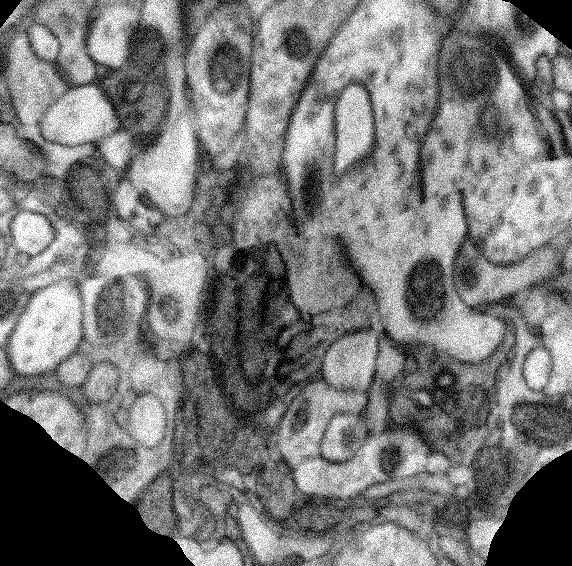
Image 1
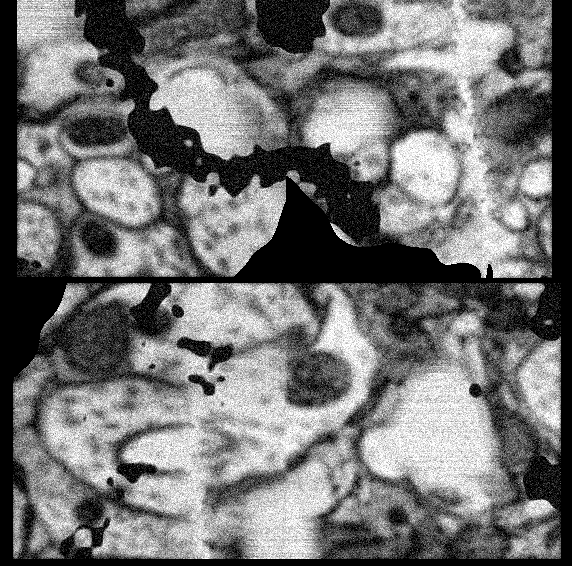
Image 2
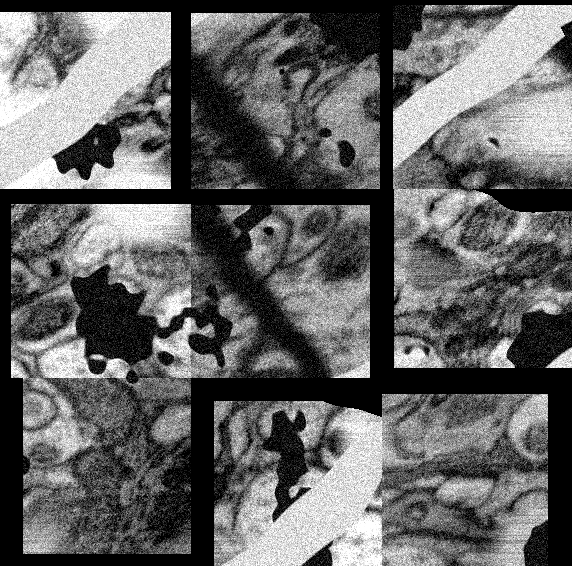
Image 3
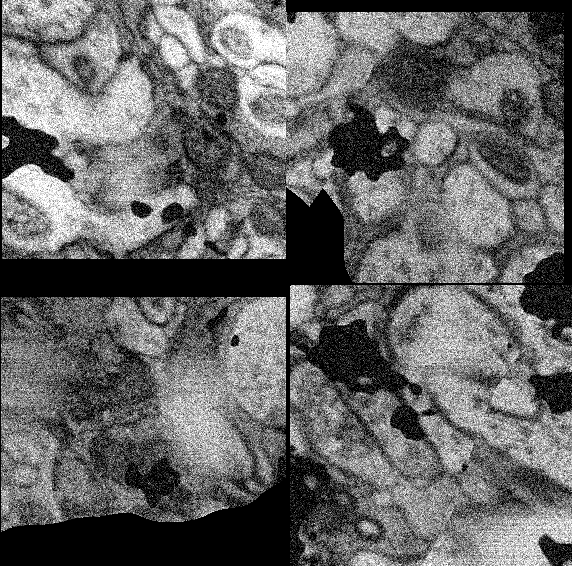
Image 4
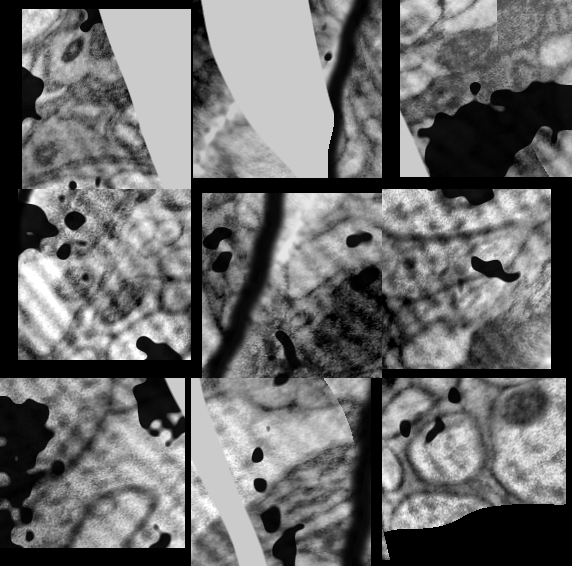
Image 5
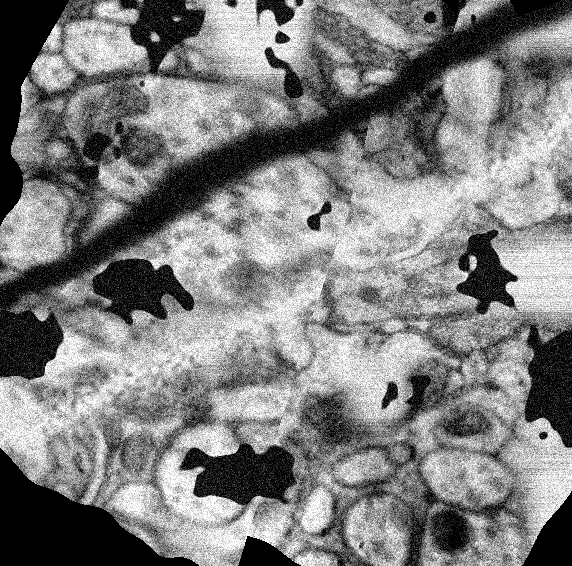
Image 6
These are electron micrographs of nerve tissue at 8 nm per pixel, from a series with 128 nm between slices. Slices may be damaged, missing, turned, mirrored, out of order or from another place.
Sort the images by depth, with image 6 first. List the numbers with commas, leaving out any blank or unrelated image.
6, 5, 4, 3, 2, 1

